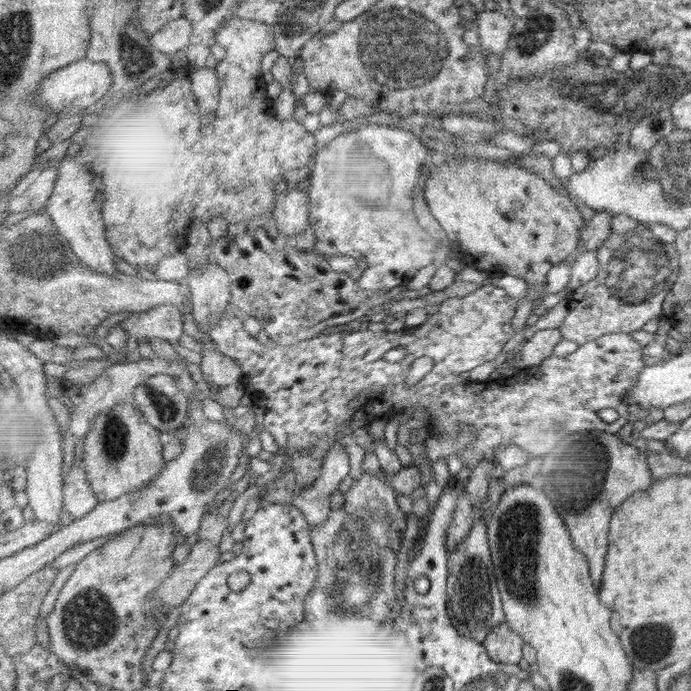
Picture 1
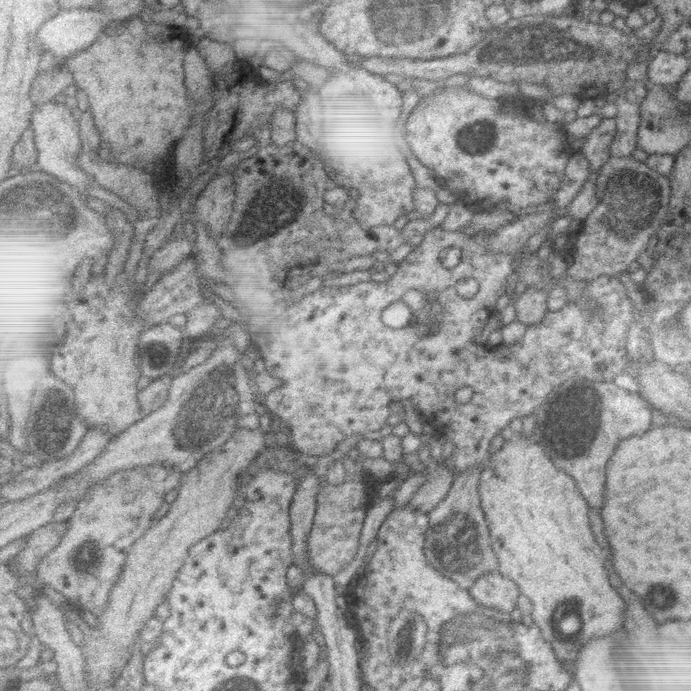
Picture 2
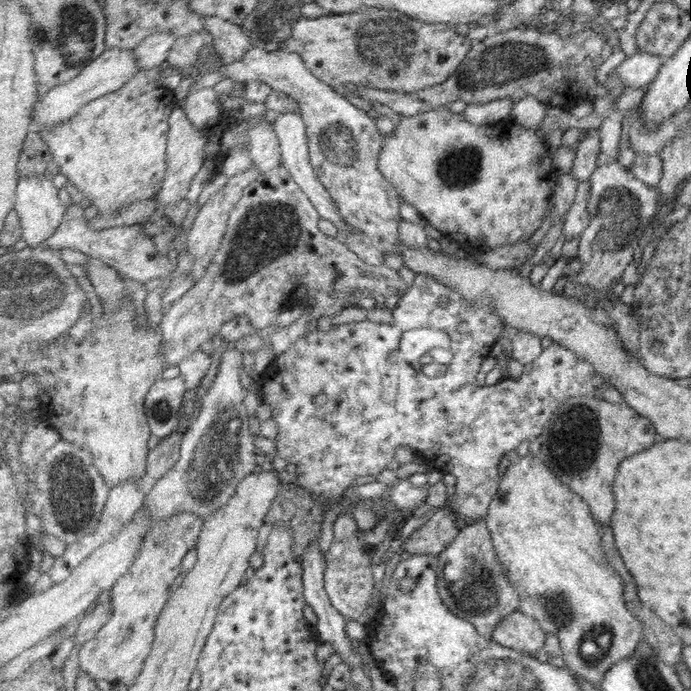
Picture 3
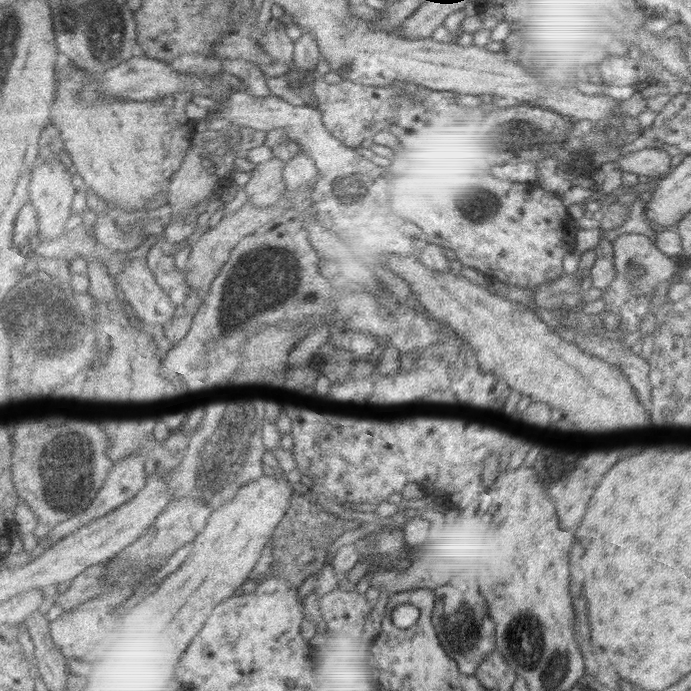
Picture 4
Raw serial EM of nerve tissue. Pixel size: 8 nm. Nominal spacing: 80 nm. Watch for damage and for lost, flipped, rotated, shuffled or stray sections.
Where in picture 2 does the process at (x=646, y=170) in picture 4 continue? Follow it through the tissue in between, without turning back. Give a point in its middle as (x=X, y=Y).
(x=664, y=69)

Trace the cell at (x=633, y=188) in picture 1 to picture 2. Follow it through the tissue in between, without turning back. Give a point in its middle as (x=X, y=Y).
(x=667, y=128)

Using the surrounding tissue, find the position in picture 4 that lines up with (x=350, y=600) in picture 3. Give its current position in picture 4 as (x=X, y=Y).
(x=351, y=624)

